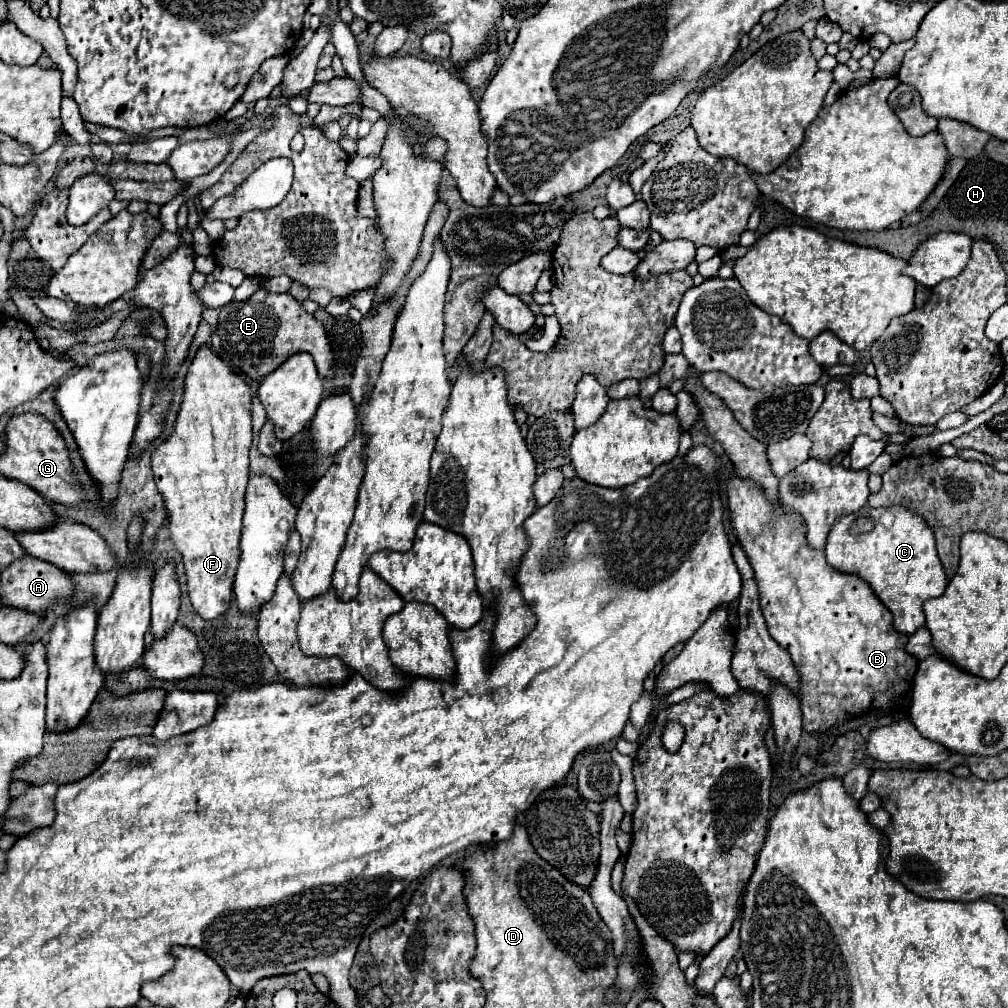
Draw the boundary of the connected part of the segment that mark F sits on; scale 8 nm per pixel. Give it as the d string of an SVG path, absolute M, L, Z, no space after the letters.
M202 344L184 376L184 396L172 434L152 452L156 486L170 514L170 538L182 556L188 596L194 610L214 620L228 610L232 598L232 578L240 558L240 532L244 516L244 492L248 484L248 450L252 446L252 392L244 378L234 372L208 344Z

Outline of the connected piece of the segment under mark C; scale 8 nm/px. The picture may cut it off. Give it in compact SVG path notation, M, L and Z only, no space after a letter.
M864 506L862 510L858 510L854 514L842 516L840 522L834 524L834 528L828 536L826 560L834 570L838 570L842 574L854 574L854 576L862 578L866 584L870 584L870 588L874 590L878 600L894 614L894 628L904 634L914 634L918 628L922 628L926 624L926 618L922 612L924 602L930 598L942 596L946 590L946 584L948 584L942 562L938 562L932 530L928 530L926 522L920 516L912 514L904 506L890 506L890 508Z

